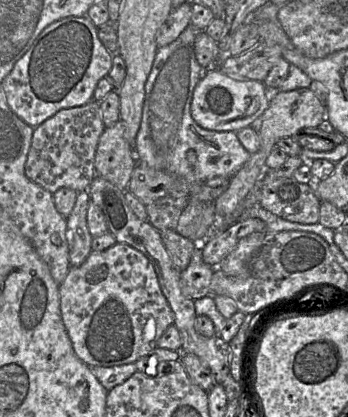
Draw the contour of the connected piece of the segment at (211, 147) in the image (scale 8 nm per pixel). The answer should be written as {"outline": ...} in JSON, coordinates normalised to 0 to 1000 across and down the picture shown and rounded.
{"outline":[[[549,58],[514,89],[480,110],[451,120],[431,177],[417,199],[417,237],[402,307],[391,324],[391,391],[414,388],[431,403],[483,410],[543,439],[586,439],[615,424],[670,424],[716,381],[718,367],[701,355],[672,314],[612,314],[572,302],[549,276],[555,221],[589,170],[569,151],[557,106],[569,70]]]}

